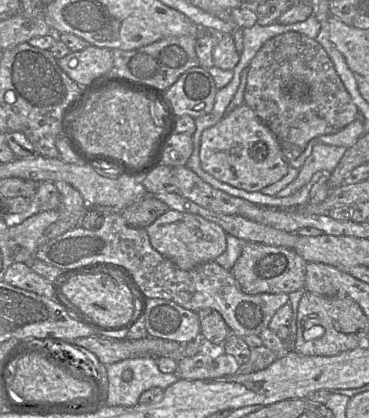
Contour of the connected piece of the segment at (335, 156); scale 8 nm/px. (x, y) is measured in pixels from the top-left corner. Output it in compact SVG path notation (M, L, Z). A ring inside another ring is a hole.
M321 143L314 145L310 156L299 169L297 177L288 186L279 191L276 197L284 198L295 194L318 171L331 173L340 162L346 149L345 147L330 146Z

